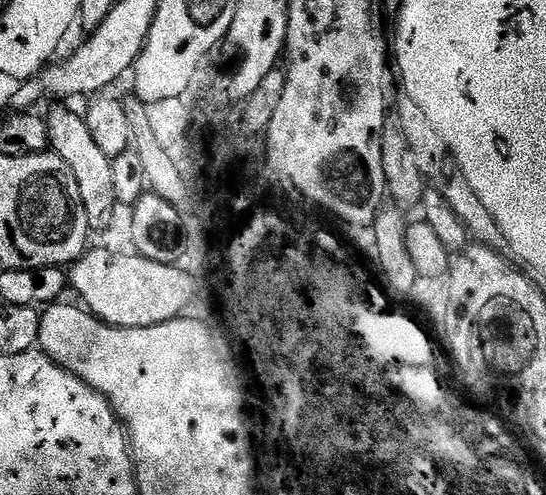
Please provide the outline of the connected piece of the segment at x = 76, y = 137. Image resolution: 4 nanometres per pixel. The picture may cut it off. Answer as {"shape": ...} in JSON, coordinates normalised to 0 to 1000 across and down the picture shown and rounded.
{"shape":[[[103,220],[86,230],[88,289],[93,307],[121,329],[121,337],[136,354],[143,370],[143,394],[150,394],[150,418],[158,418],[158,442],[163,465],[170,473],[183,471],[205,455],[212,438],[216,408],[209,394],[207,347],[203,345],[207,319],[187,313],[179,289],[165,273],[159,242],[125,220]]]}

